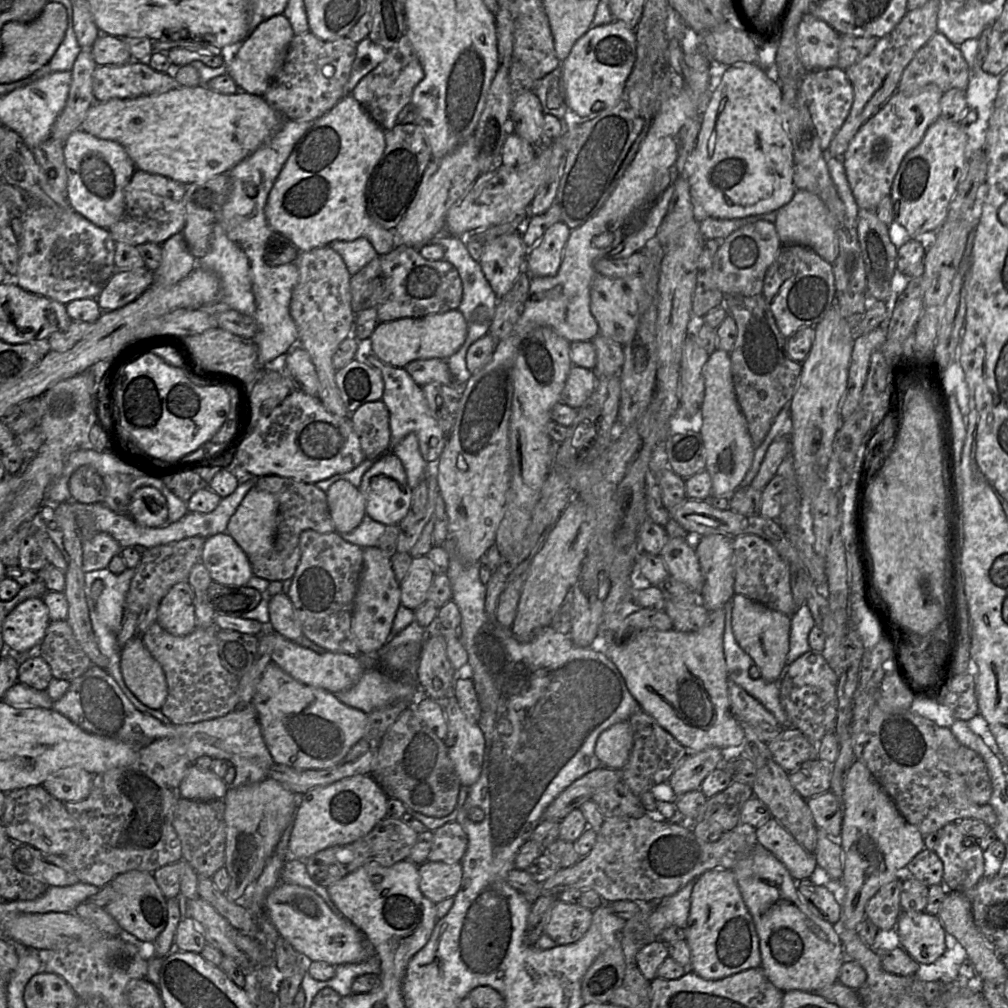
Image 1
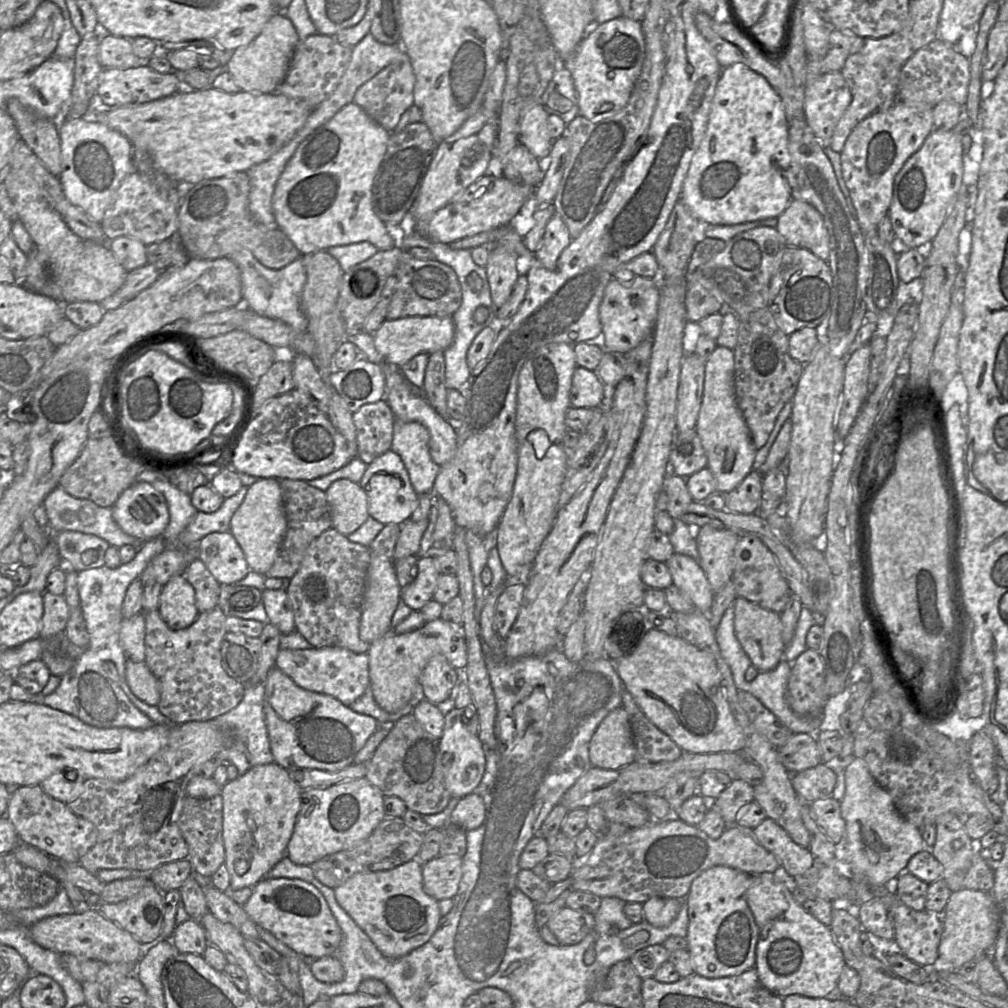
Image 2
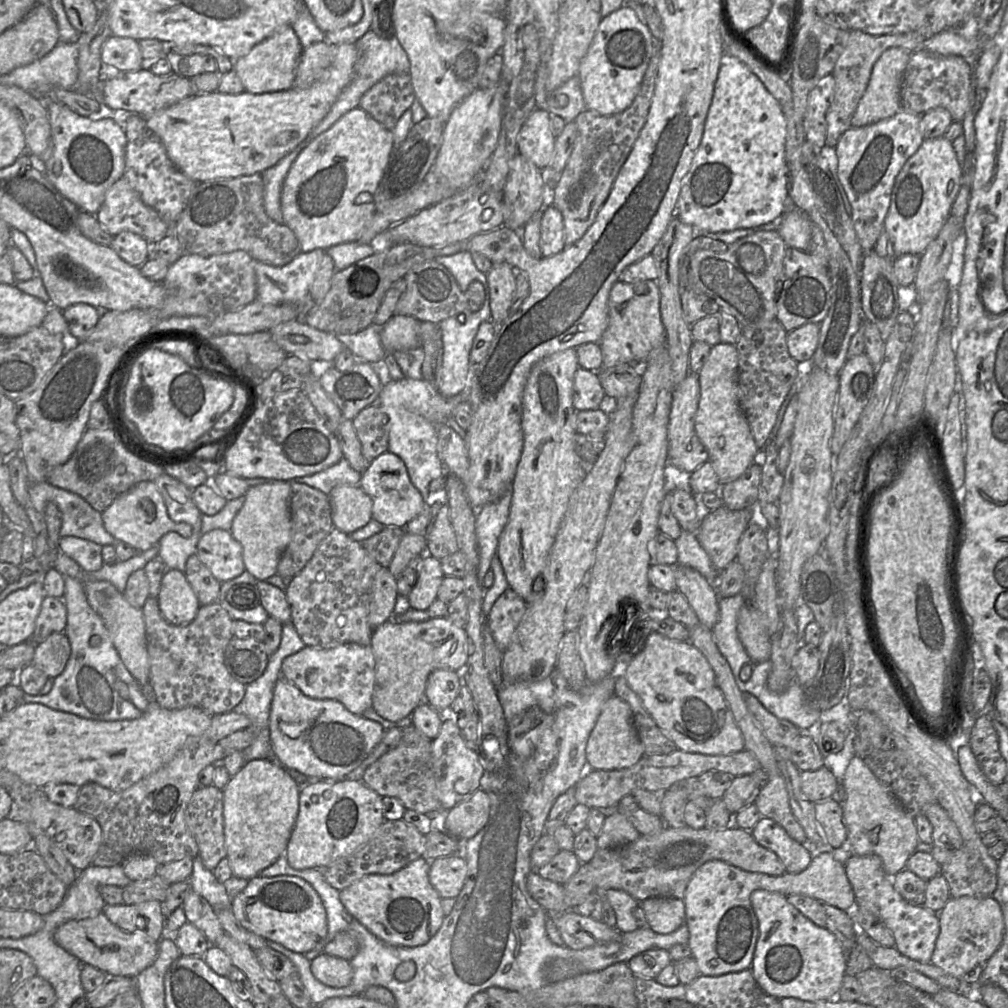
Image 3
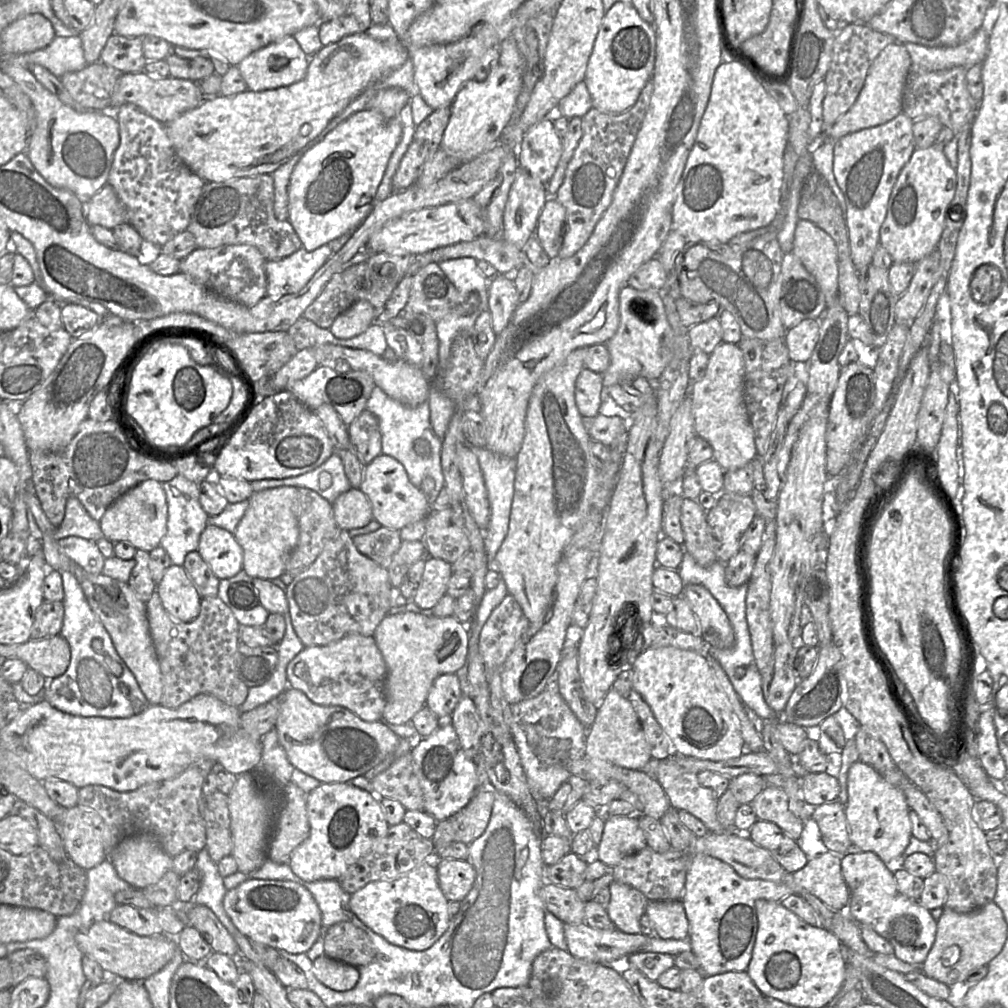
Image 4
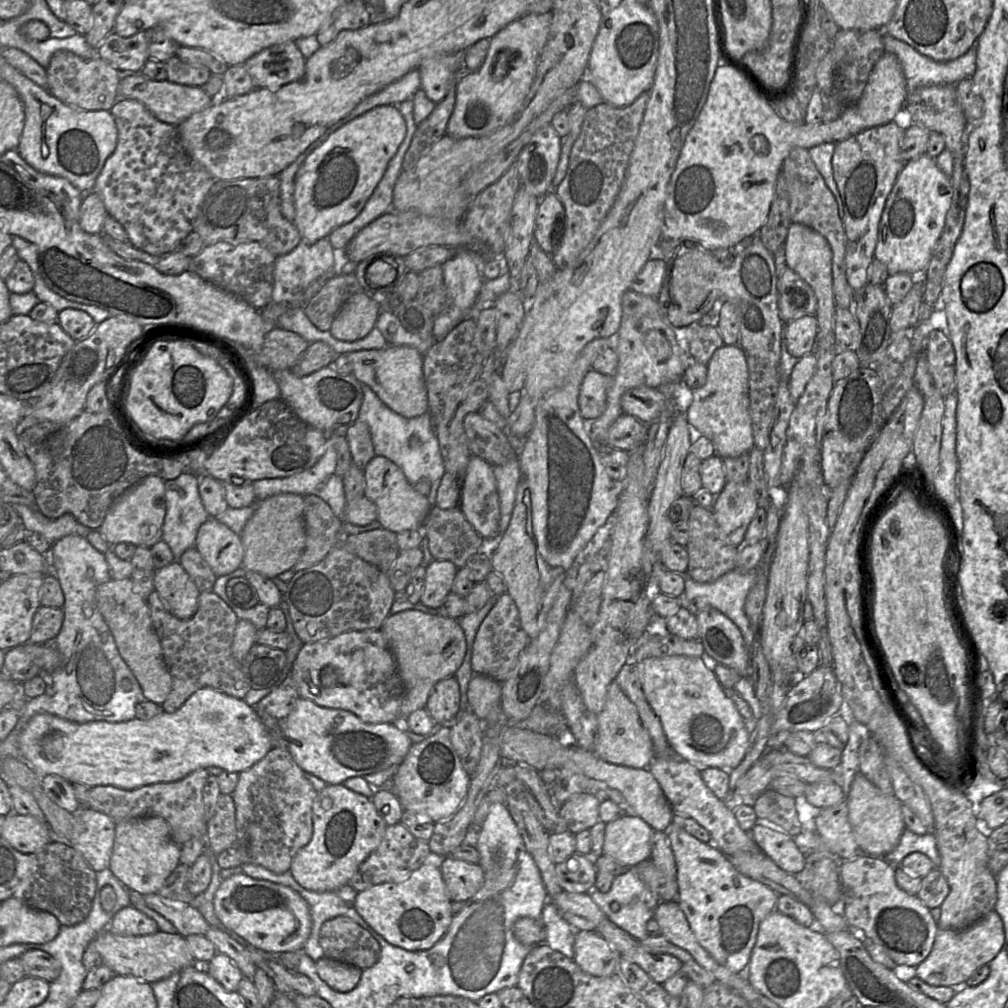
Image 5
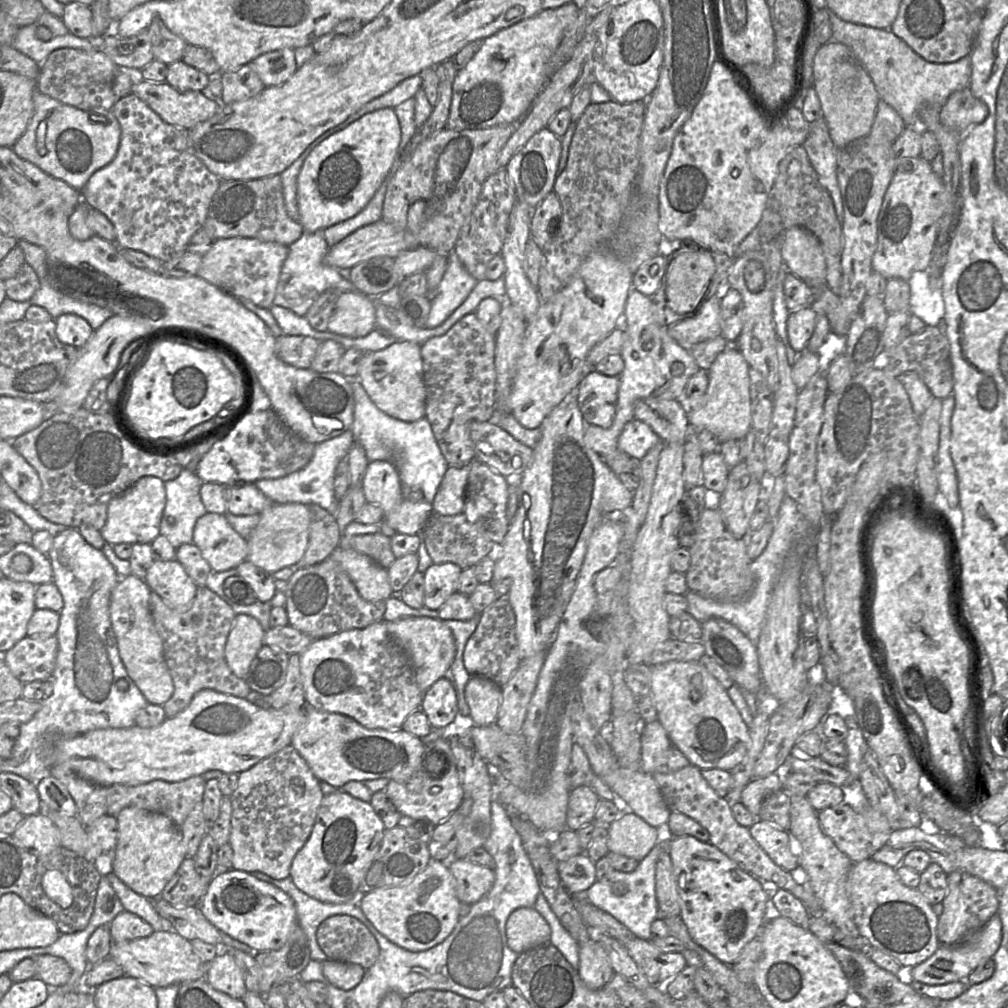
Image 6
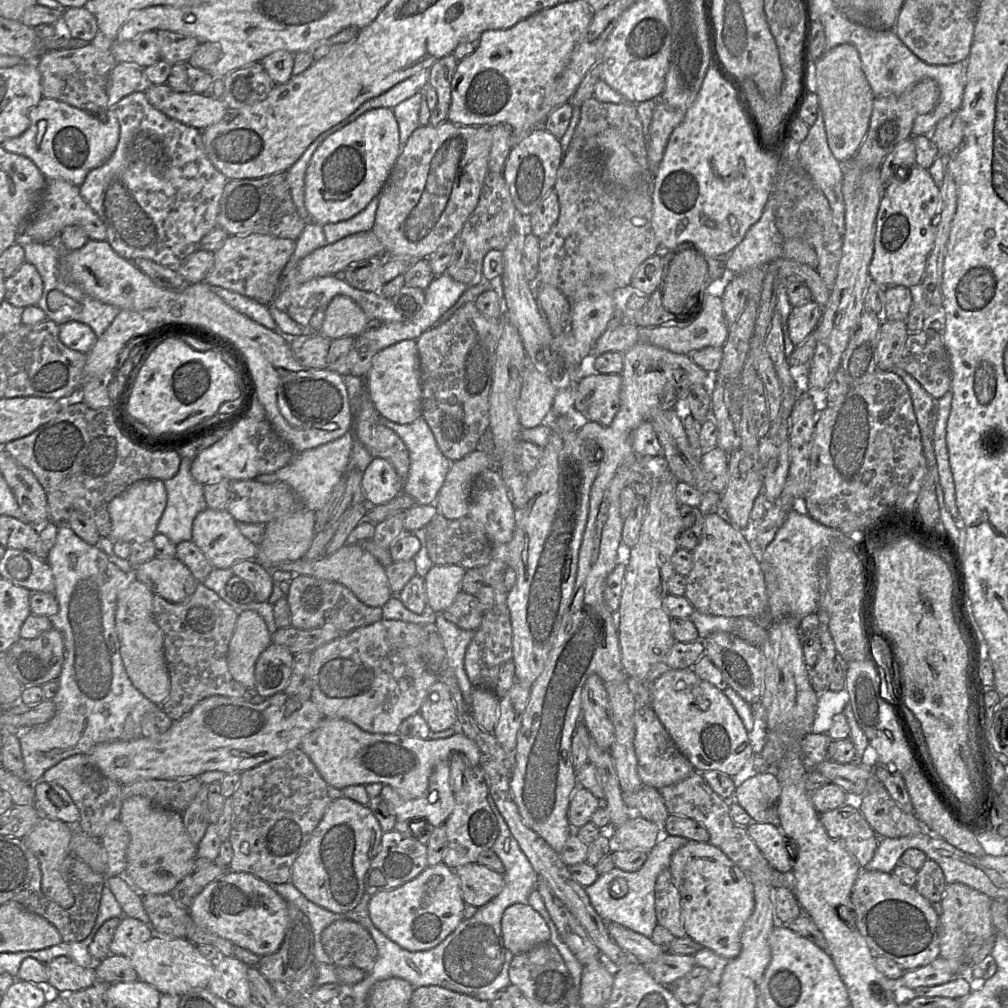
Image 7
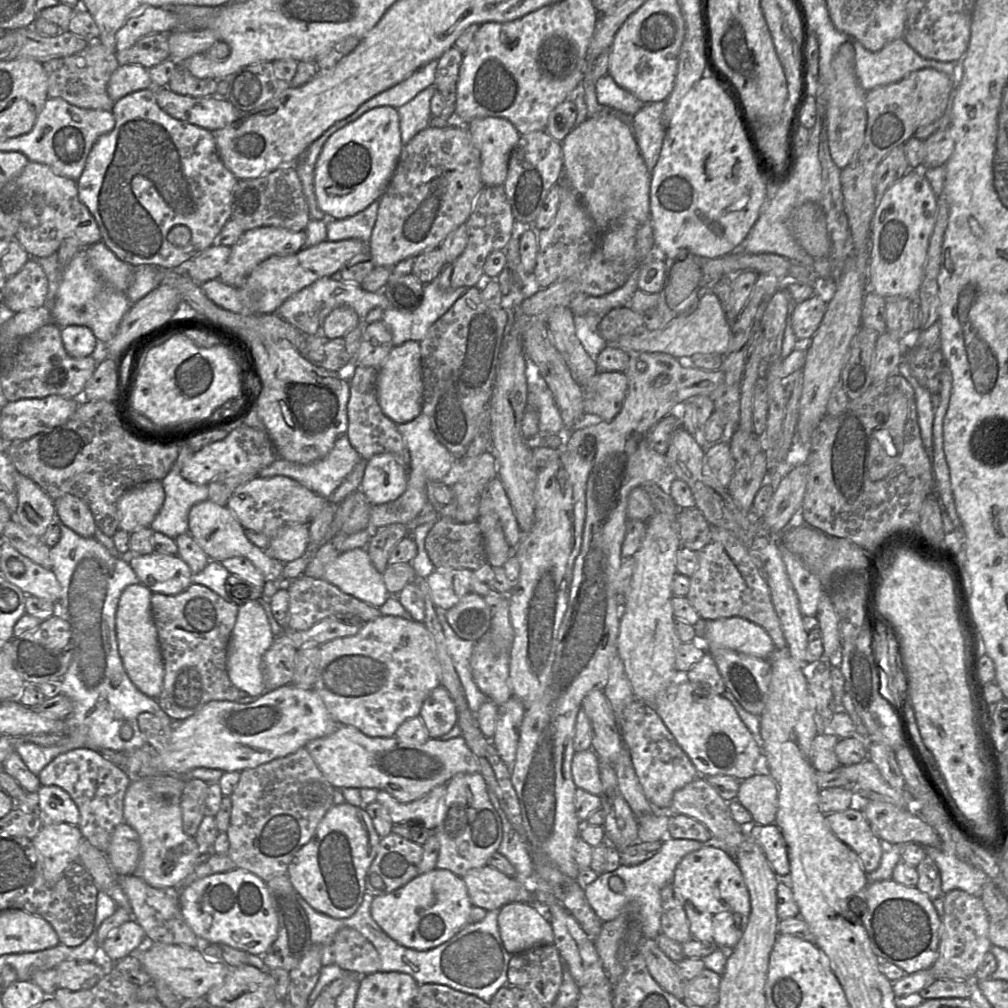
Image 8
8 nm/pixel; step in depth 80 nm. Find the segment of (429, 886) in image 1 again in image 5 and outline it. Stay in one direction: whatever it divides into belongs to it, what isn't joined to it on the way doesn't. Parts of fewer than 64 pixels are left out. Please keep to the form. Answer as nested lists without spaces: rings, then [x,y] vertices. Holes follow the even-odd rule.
[[[450,856],[440,859],[439,868],[452,902],[467,902],[484,884],[484,872],[479,864],[472,864]]]

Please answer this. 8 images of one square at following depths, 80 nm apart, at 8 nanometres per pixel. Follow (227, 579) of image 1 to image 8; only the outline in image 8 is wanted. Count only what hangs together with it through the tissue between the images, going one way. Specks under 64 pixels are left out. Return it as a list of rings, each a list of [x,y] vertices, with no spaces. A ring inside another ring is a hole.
[[[209,499],[197,503],[189,512],[188,525],[188,533],[210,560],[221,563],[231,557],[245,557],[266,579],[272,577],[273,558],[248,540],[245,529],[227,506],[219,506]]]

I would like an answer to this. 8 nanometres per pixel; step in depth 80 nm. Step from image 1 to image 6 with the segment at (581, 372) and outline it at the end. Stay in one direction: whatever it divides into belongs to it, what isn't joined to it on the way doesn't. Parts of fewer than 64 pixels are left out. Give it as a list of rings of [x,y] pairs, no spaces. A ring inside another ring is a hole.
[[[591,368],[581,380],[576,391],[579,410],[586,424],[608,428],[613,423],[618,399],[619,377],[601,374]]]

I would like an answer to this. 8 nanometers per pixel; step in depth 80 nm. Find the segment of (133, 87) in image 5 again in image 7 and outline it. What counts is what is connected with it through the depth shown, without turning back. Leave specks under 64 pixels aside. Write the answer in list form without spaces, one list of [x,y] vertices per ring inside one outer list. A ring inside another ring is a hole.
[[[167,83],[150,85],[144,91],[149,103],[169,118],[200,131],[222,121],[229,108],[220,98],[180,93]]]

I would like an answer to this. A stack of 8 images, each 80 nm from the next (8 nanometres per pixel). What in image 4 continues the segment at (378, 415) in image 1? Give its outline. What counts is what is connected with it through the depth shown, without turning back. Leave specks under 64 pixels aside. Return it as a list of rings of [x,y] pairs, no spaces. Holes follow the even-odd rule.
[[[364,409],[353,422],[348,425],[351,444],[356,448],[359,460],[368,465],[382,453],[382,437],[377,417]]]

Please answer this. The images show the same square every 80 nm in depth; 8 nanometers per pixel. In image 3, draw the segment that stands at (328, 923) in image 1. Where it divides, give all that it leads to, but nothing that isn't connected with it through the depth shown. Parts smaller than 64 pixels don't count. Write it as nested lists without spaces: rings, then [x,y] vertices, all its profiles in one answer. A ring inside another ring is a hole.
[[[252,878],[244,890],[231,900],[231,910],[245,929],[292,952],[305,954],[314,949],[323,951],[326,944],[325,908],[317,892],[301,878]]]

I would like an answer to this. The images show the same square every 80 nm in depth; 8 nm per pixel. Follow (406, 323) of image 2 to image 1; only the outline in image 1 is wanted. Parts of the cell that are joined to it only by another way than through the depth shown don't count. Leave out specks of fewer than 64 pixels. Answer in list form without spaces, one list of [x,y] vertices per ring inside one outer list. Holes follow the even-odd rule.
[[[458,310],[431,314],[422,318],[401,318],[389,322],[379,322],[373,331],[366,348],[383,362],[394,367],[405,368],[414,360],[447,360],[456,353],[467,337],[467,324]]]

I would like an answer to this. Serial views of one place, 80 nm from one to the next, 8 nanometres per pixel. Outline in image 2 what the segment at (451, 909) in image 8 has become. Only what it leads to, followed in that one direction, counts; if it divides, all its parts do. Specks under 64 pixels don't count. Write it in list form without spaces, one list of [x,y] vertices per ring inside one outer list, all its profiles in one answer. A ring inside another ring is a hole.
[[[413,859],[391,870],[357,873],[334,889],[340,907],[389,959],[405,956],[427,943],[442,918],[439,901],[423,890],[423,864]]]

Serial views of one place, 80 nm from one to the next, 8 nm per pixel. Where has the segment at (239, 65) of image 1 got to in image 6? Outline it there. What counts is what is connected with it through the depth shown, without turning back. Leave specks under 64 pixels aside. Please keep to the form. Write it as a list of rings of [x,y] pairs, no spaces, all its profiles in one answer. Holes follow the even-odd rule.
[[[283,48],[264,53],[252,61],[252,68],[265,87],[279,86],[298,69],[295,51],[292,48]]]

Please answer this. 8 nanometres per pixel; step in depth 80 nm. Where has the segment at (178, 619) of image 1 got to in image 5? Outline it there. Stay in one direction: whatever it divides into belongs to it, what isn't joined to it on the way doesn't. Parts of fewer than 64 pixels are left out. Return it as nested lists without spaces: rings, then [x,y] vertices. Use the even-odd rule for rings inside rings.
[[[178,561],[156,569],[153,582],[154,589],[173,616],[181,620],[194,616],[200,591]]]

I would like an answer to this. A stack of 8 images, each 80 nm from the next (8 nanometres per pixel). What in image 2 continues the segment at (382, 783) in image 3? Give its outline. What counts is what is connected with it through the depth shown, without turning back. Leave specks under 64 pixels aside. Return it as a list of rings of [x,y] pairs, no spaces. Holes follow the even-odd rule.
[[[413,713],[402,716],[391,725],[388,735],[367,762],[365,778],[385,797],[400,798],[408,810],[420,815],[442,812],[452,798],[445,786],[439,739],[429,734]]]

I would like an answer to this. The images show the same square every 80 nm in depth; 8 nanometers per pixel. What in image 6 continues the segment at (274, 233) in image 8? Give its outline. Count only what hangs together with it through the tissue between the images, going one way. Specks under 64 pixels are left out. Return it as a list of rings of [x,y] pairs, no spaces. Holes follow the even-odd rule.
[[[257,238],[218,239],[213,242],[210,250],[202,255],[197,276],[235,298],[244,298],[259,307],[270,308],[273,305],[282,265],[288,255],[288,247]]]

